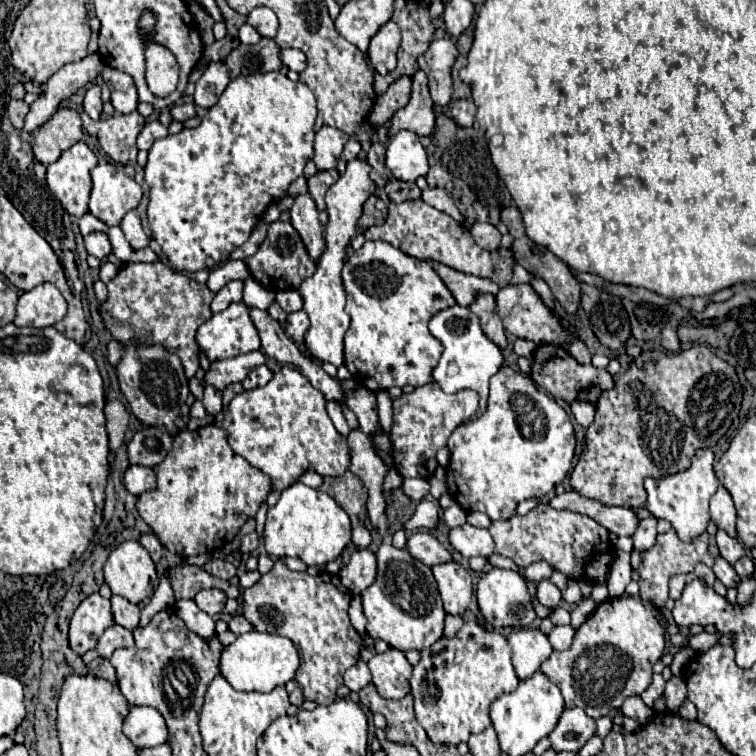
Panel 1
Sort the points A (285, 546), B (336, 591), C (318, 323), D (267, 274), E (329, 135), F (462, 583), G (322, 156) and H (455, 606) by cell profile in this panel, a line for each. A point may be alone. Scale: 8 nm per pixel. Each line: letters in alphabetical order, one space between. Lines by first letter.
A
B
C
D
E G
F H

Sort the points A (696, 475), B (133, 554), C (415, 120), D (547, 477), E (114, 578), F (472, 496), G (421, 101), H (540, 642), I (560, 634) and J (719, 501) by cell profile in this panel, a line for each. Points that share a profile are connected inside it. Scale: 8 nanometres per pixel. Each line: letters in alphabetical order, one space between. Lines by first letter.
A
B E
C G
D F
H
I
J

